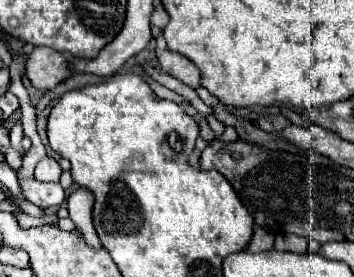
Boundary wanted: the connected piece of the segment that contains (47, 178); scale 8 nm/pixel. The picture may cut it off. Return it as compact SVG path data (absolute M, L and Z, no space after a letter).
M45 156L37 166L35 166L35 178L41 182L59 182L61 176L61 166L55 158Z

